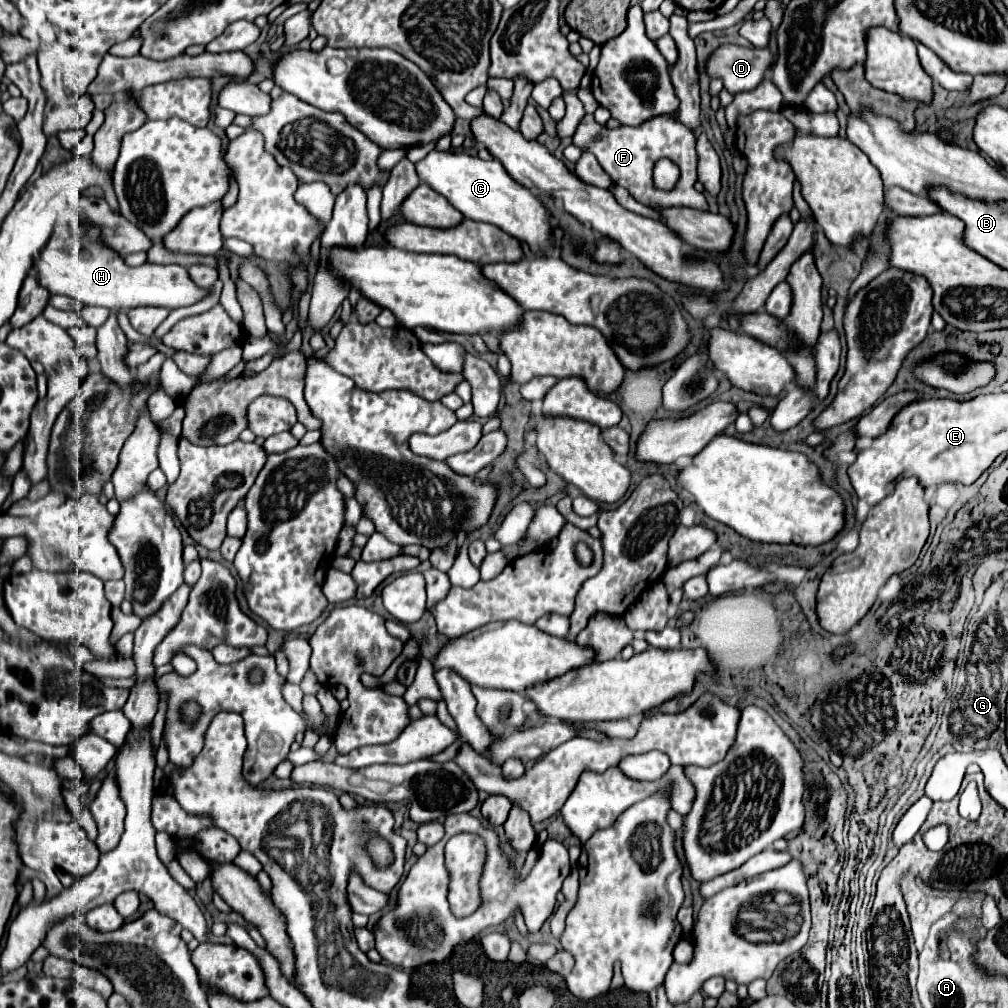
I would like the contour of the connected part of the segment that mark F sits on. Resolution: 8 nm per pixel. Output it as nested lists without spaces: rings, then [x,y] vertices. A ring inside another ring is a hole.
[[[679,111],[658,118],[648,120],[642,126],[620,126],[616,130],[608,130],[604,126],[600,126],[594,116],[586,114],[574,134],[574,144],[578,148],[588,148],[598,162],[602,164],[604,172],[612,178],[614,184],[624,186],[638,202],[642,202],[644,206],[662,206],[662,208],[670,208],[670,206],[688,206],[688,208],[696,208],[696,210],[708,210],[706,198],[704,194],[694,190],[696,184],[696,138],[692,136],[690,130],[686,130],[686,126],[682,126],[675,119],[679,116]],[[660,158],[670,158],[678,168],[680,168],[680,178],[678,178],[678,186],[674,186],[674,190],[658,190],[654,186],[652,180],[652,170],[654,164]]]

